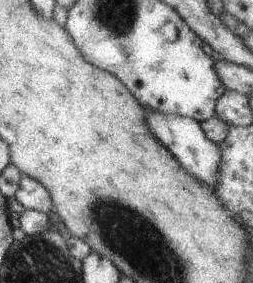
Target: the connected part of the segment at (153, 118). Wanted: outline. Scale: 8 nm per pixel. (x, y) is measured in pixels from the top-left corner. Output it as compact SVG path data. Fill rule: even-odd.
M145 112L146 125L152 131L152 135L168 149L180 168L208 188L215 187L218 178L219 160L221 159L218 145L209 141L202 132L200 125L188 117L158 114L157 112Z

